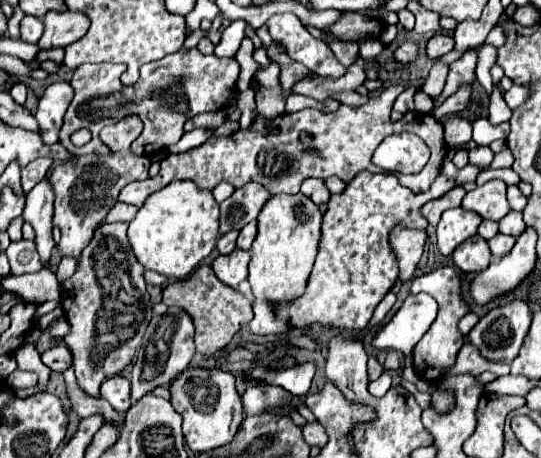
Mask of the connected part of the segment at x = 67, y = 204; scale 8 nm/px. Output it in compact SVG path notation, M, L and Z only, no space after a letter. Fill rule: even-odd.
M124 116L122 120L104 126L100 132L100 138L104 144L116 152L116 156L78 156L72 164L58 164L50 176L48 182L54 190L54 226L60 228L60 242L58 242L58 252L62 256L74 258L76 262L80 260L82 250L90 244L94 230L100 226L100 222L106 218L106 212L118 202L120 190L134 182L134 180L146 180L148 178L148 168L150 168L150 158L146 156L136 156L128 148L130 144L140 136L142 132L142 122L138 116Z

